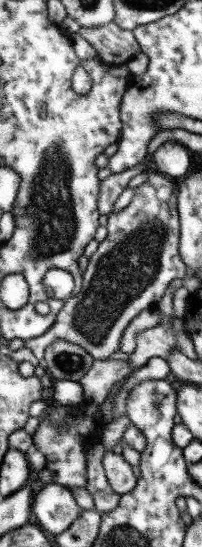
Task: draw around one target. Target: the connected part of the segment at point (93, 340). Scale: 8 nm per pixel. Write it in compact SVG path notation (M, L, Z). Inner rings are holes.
M146 172L146 181L134 188L134 195L128 205L107 216L107 236L97 245L97 251L88 259L88 265L81 274L81 288L70 298L64 299L62 307L54 317L54 323L42 335L24 341L36 359L42 359L44 348L54 340L66 340L78 346L94 360L106 360L117 352L122 331L144 309L152 308L162 297L168 283L185 276L185 264L178 254L179 217L176 207L176 183L163 174Z

